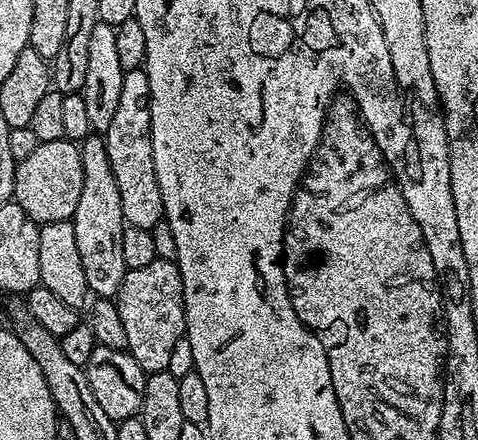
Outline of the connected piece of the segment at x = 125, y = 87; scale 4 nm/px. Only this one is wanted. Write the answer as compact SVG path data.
M145 68L127 69L124 72L124 83L120 87L120 107L116 107L116 116L112 118L112 123L108 123L108 131L104 134L104 140L108 147L108 163L112 163L112 175L116 175L116 188L120 190L120 211L122 220L132 227L144 227L152 230L156 223L160 223L166 216L164 211L164 199L160 195L160 183L156 183L156 163L152 159L152 143L150 142L150 88L148 87L148 75Z

